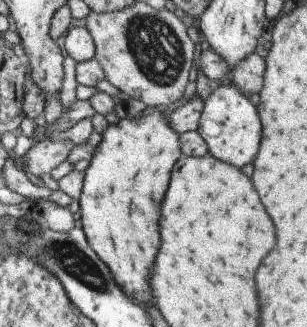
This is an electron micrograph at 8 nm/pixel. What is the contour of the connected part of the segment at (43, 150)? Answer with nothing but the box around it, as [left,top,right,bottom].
[22,137,72,175]

